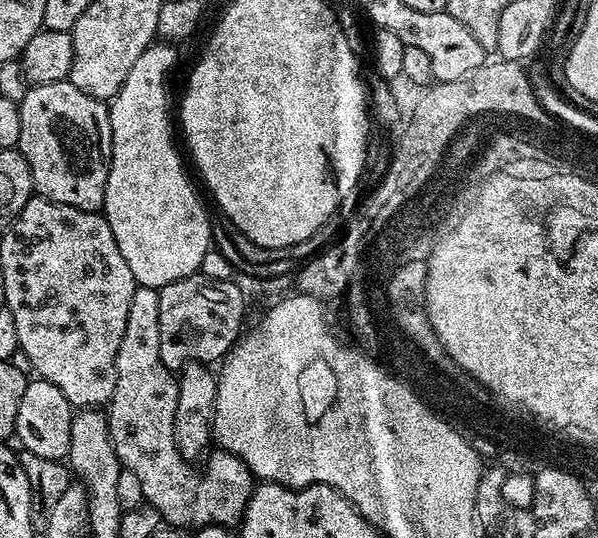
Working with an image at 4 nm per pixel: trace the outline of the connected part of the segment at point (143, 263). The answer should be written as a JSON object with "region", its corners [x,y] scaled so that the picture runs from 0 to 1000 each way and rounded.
{"region":[[[253,80],[234,110],[221,117],[214,147],[207,147],[201,169],[181,195],[187,229],[187,288],[169,394],[187,422],[187,437],[194,437],[194,459],[201,459],[201,474],[207,474],[207,489],[214,489],[226,524],[263,539],[303,515],[326,513],[338,498],[341,474],[355,459],[353,398],[344,398],[329,355],[311,331],[311,314],[304,309],[304,292],[291,271],[291,247],[284,242],[278,149],[291,121],[291,91],[293,86],[284,80]]]}

